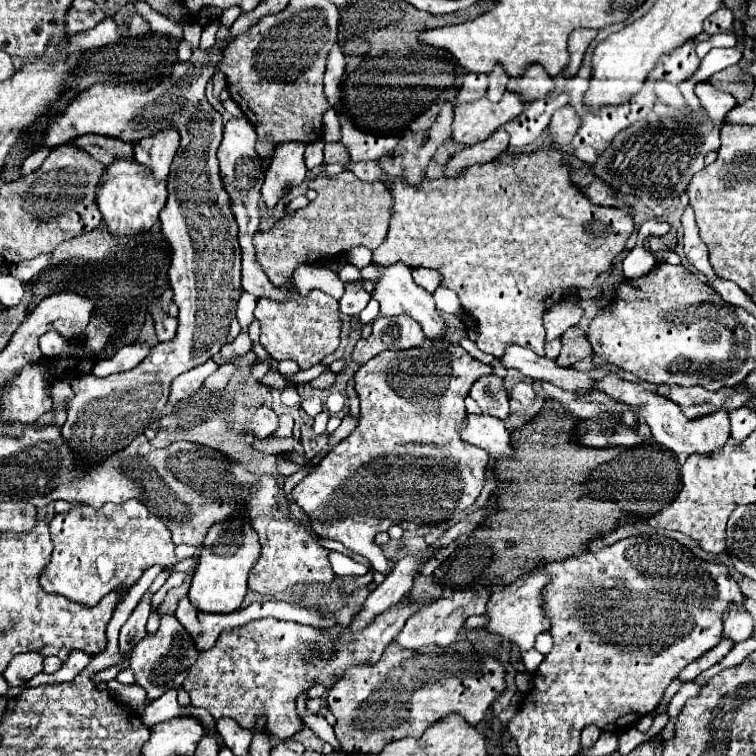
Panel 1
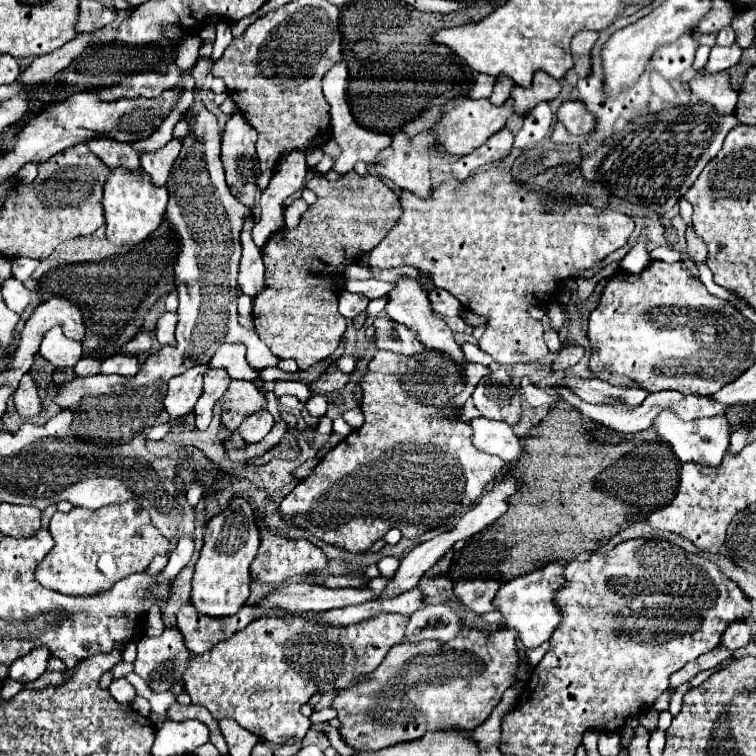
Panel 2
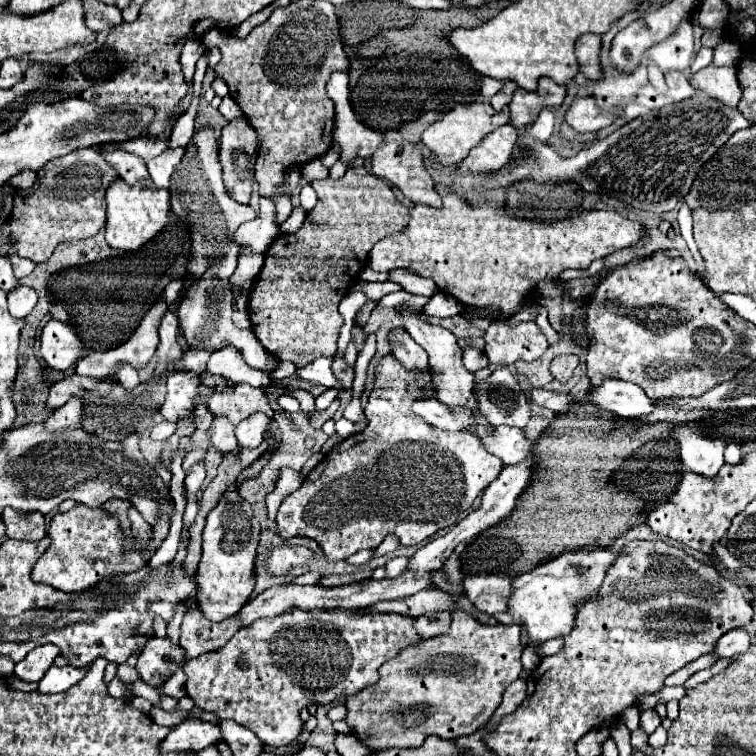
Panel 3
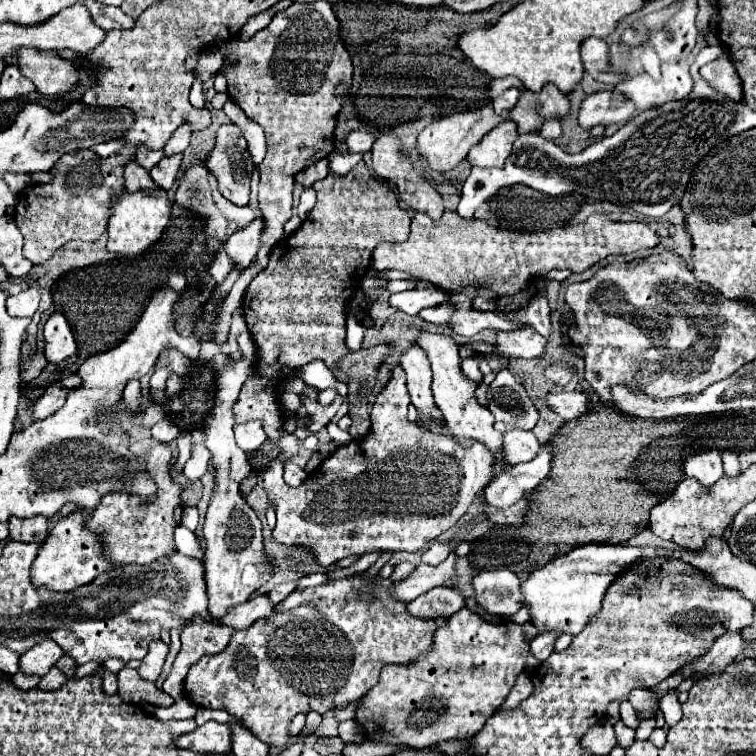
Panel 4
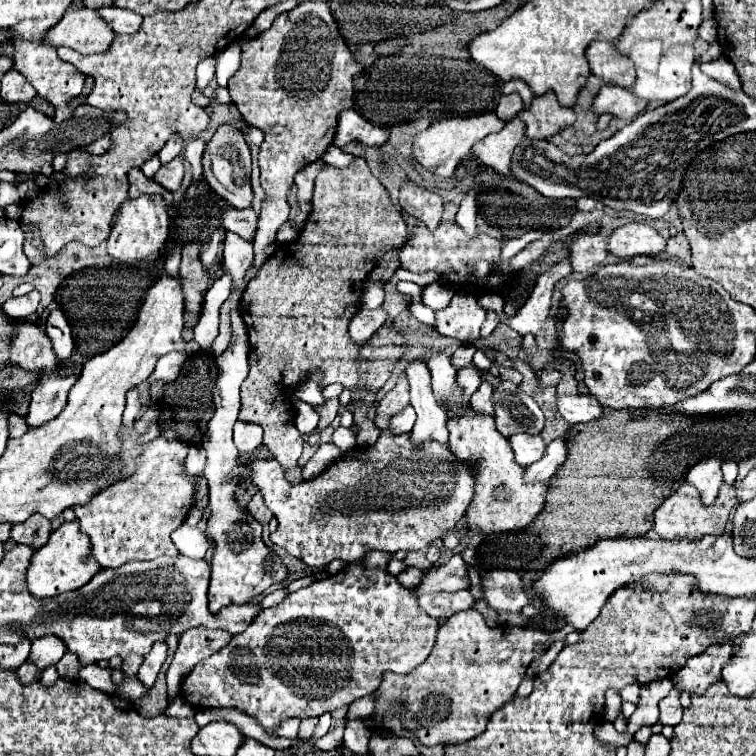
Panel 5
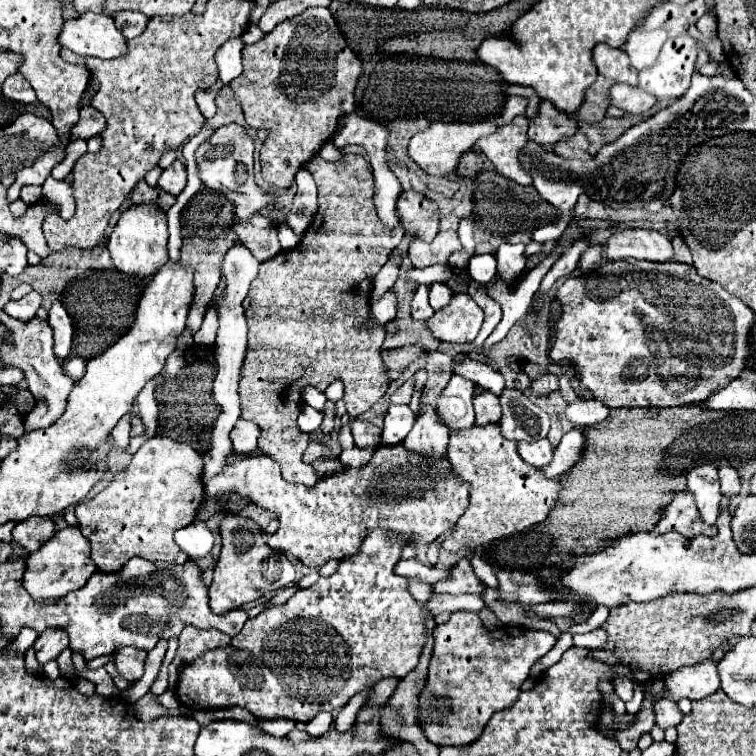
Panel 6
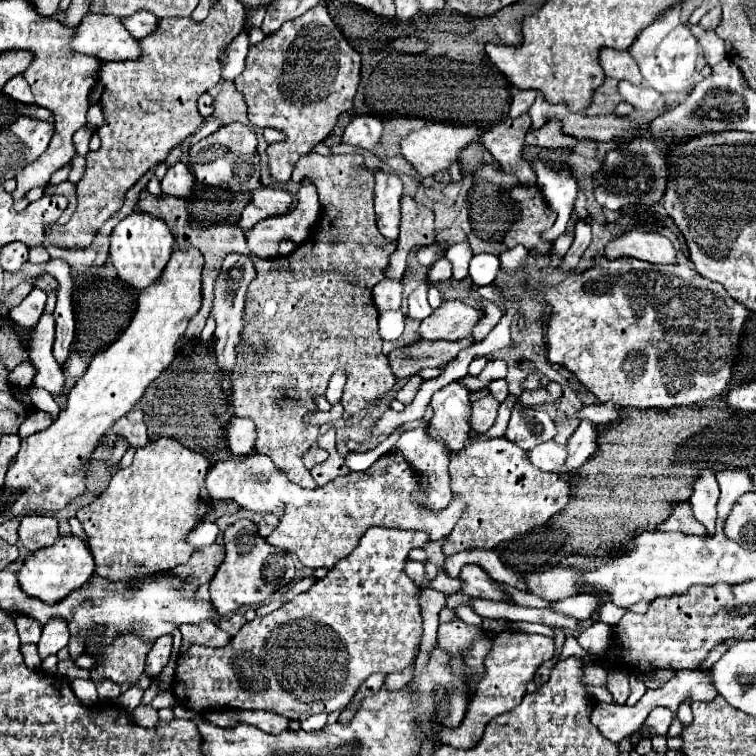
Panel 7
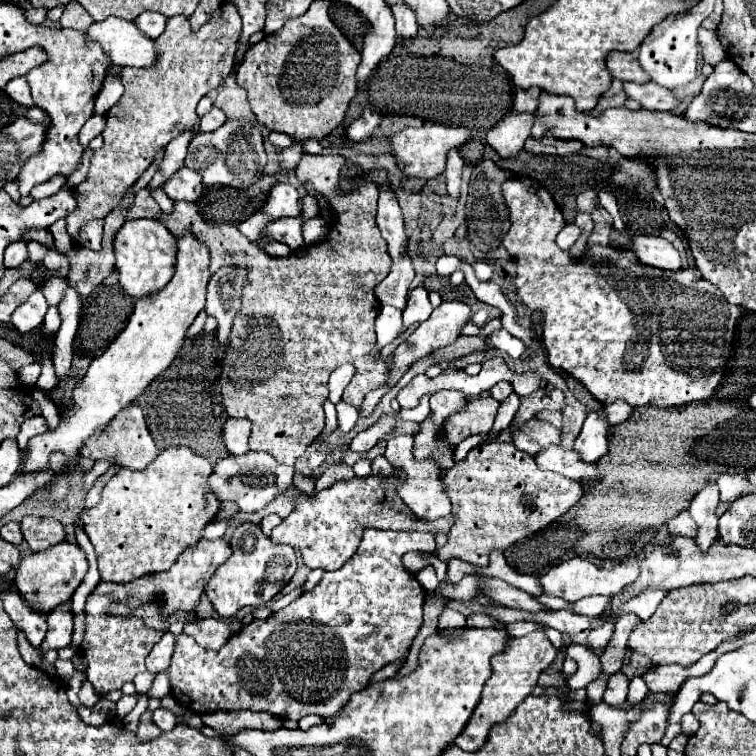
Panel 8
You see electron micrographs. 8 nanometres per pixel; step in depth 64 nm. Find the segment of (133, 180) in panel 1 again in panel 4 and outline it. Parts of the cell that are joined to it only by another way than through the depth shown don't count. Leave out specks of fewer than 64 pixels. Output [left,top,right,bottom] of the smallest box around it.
[108,188,170,256]

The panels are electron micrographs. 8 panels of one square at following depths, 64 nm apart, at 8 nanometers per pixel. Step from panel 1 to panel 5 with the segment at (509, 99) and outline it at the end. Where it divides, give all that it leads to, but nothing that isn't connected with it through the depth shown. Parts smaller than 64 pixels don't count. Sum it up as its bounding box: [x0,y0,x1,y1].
[414,112,504,178]

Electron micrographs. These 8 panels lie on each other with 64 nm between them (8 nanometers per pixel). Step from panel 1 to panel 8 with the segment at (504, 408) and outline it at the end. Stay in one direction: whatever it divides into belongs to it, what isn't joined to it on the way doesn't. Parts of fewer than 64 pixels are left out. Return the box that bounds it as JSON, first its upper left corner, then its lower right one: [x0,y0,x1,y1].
[512,416,560,454]

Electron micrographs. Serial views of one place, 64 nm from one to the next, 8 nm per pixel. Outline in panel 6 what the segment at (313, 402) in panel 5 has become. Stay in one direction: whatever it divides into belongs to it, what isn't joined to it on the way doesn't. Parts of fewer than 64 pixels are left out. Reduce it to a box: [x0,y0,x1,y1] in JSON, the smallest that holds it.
[302,384,326,410]

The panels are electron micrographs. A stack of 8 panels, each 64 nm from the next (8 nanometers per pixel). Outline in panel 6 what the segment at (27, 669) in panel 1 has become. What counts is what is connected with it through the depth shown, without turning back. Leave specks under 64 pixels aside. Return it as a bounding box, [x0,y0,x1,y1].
[34,630,68,666]

